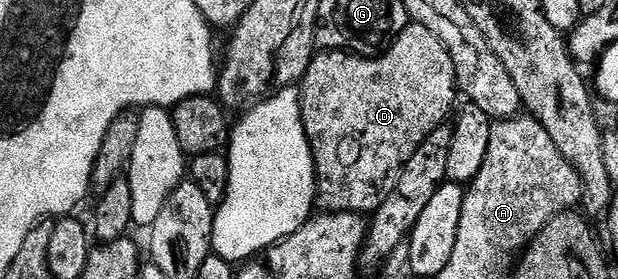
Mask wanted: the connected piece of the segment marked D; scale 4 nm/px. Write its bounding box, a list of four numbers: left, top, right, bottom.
[299,22,459,216]

